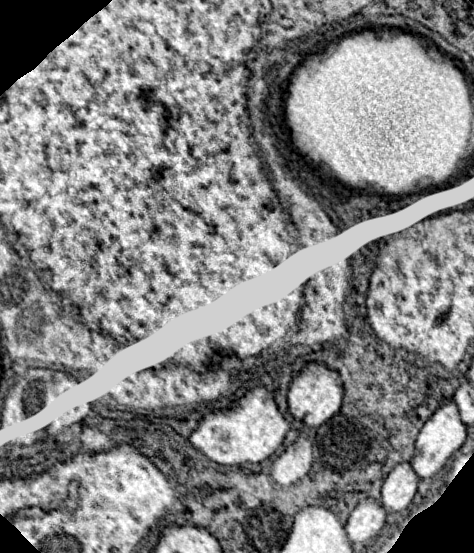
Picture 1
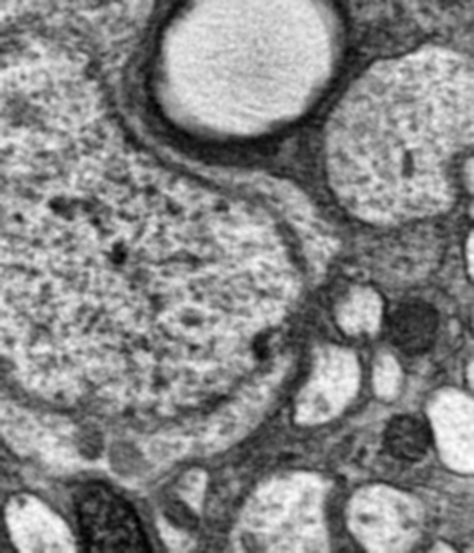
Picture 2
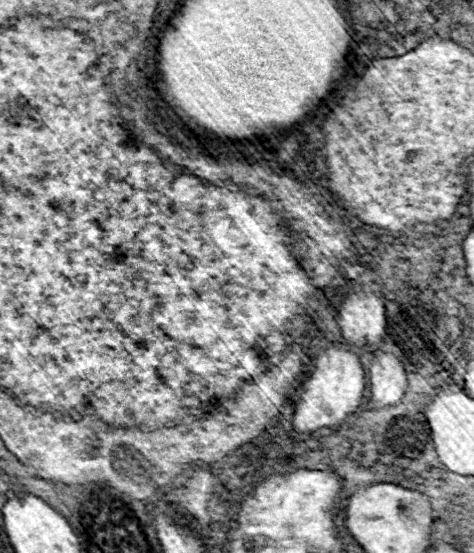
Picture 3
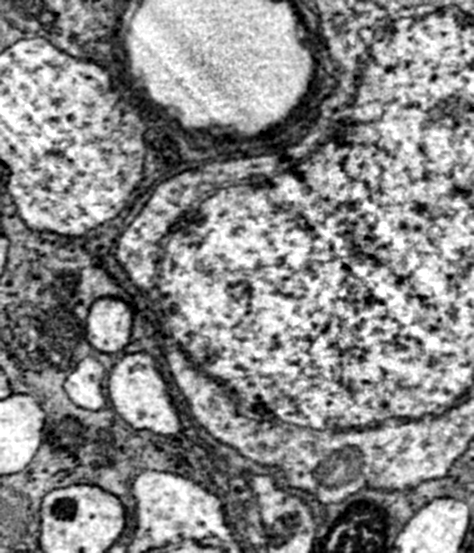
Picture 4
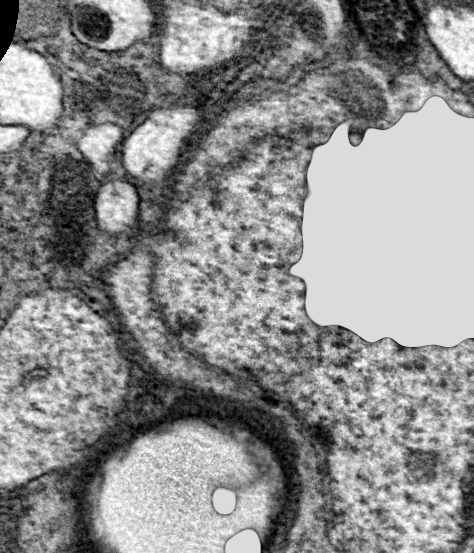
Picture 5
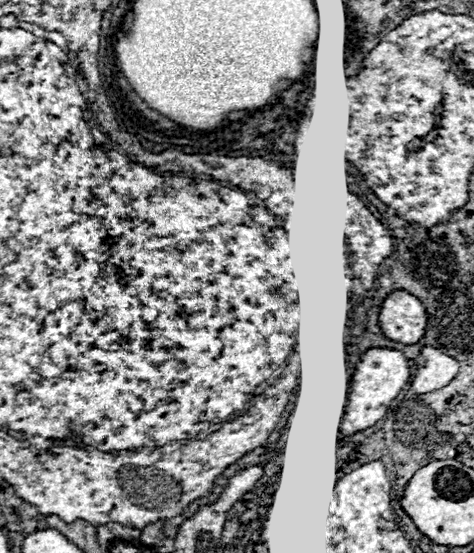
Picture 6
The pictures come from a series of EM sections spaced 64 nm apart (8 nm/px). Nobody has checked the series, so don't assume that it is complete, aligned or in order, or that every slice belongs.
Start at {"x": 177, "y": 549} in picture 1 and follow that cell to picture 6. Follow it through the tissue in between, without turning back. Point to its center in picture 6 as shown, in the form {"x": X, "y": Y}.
{"x": 443, "y": 499}

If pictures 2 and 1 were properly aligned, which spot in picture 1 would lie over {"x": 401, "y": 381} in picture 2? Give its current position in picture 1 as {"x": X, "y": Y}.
{"x": 299, "y": 481}

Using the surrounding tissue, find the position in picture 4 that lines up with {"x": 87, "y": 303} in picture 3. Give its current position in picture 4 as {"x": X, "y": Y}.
{"x": 386, "y": 303}

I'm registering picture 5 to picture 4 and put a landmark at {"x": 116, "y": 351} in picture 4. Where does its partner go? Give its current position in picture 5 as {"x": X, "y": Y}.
{"x": 127, "y": 188}

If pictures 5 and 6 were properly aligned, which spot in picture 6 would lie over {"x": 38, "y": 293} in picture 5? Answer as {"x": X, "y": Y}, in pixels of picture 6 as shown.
{"x": 446, "y": 208}

